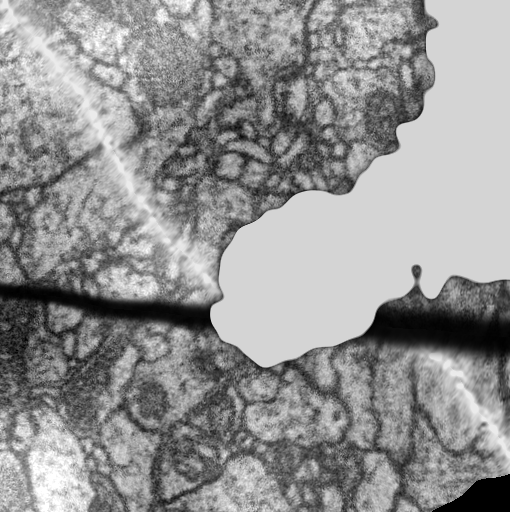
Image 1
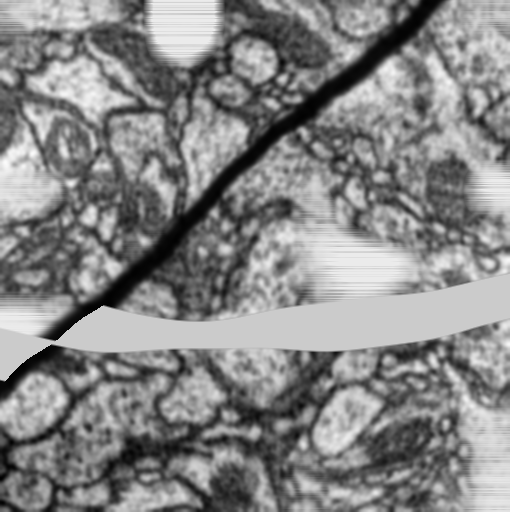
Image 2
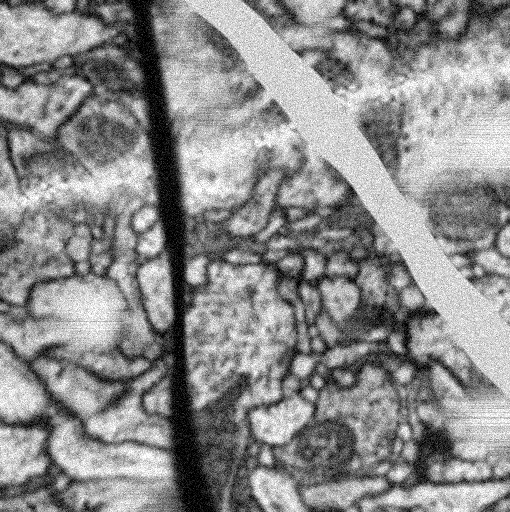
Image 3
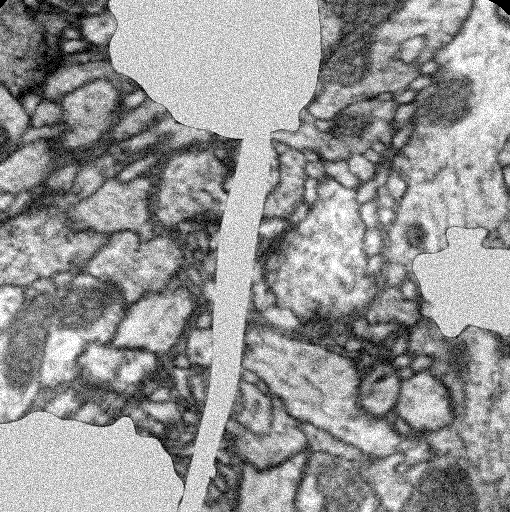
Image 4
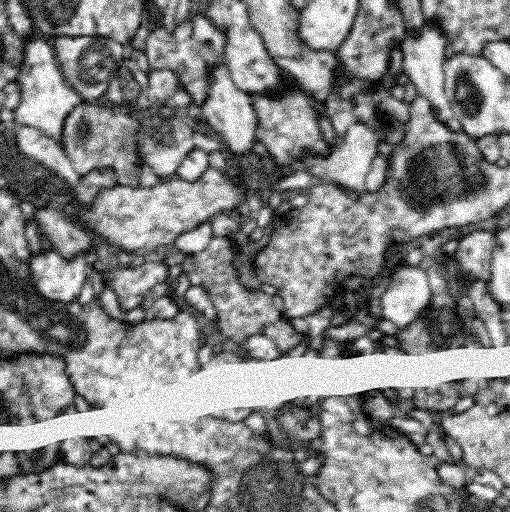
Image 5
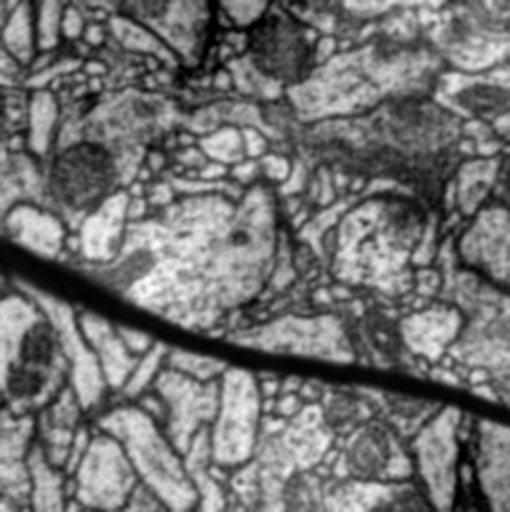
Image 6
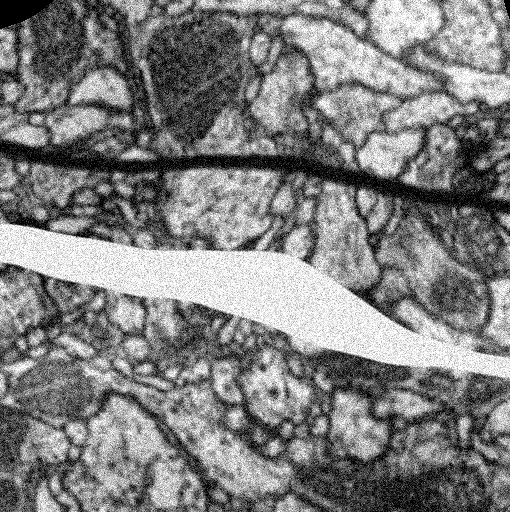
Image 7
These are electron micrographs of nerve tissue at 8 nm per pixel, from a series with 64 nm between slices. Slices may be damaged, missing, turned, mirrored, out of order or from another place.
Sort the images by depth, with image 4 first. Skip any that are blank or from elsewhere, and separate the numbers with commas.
4, 2, 5, 1, 7, 3, 6

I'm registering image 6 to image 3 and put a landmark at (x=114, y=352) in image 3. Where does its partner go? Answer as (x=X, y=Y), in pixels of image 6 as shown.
(x=186, y=373)

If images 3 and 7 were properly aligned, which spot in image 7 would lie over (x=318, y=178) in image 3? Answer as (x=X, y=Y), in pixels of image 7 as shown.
(x=195, y=408)

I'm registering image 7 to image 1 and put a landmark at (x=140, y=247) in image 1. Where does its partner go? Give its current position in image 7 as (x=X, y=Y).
(x=235, y=382)

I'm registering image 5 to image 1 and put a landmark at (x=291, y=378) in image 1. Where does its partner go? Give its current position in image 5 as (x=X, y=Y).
(x=191, y=77)

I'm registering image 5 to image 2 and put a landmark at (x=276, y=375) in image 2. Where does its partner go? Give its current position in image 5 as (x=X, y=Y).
(x=353, y=247)

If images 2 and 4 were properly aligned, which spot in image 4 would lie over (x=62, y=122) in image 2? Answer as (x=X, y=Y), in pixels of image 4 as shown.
(x=217, y=501)

